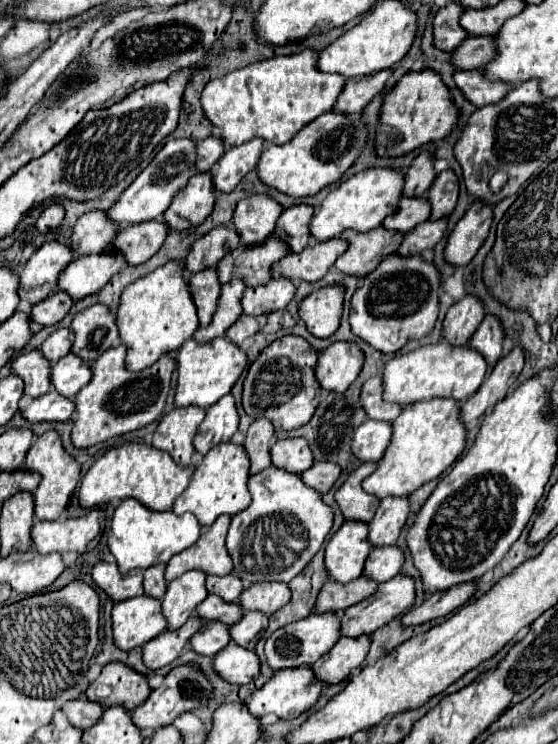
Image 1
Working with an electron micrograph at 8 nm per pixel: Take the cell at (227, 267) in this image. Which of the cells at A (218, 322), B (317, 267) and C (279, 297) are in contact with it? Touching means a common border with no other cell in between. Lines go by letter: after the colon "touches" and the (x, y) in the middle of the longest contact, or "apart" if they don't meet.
A: touches (238, 279)
B: touches (276, 263)
C: touches (260, 284)

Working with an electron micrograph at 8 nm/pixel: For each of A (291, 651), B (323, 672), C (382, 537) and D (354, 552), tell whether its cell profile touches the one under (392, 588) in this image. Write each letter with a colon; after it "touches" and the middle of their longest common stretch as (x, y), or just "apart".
A: touches (339, 625)
B: touches (355, 638)
C: apart
D: apart

